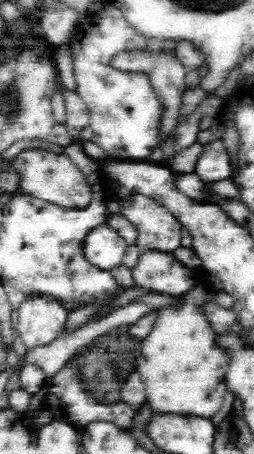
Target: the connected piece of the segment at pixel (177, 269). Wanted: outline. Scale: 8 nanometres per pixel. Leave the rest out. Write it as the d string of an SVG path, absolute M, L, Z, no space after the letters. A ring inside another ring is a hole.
M159 249L141 251L139 262L132 270L136 286L125 288L108 310L117 310L137 300L144 292L159 292L179 297L193 288L194 270L187 268L171 253Z

